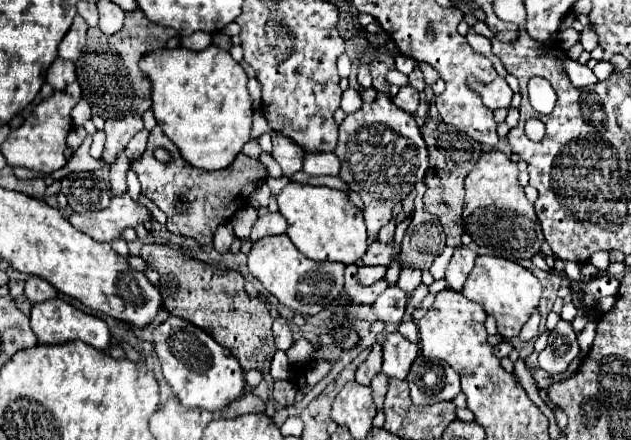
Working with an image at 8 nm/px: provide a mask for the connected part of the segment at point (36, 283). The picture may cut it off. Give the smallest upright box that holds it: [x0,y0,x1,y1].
[25,277,57,303]

